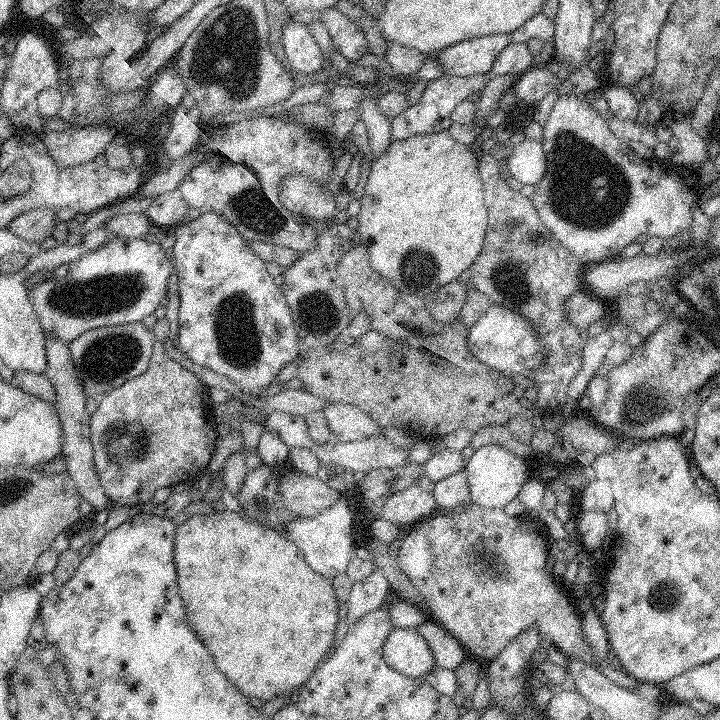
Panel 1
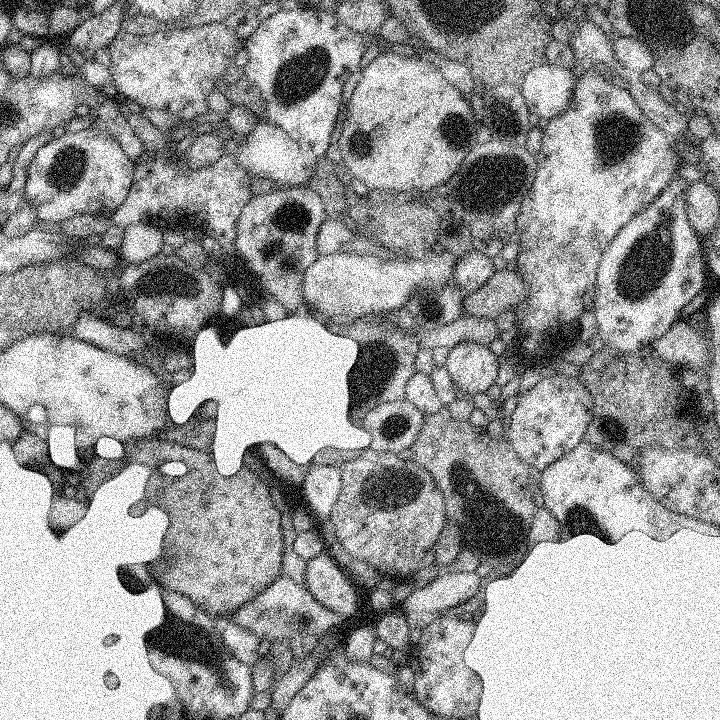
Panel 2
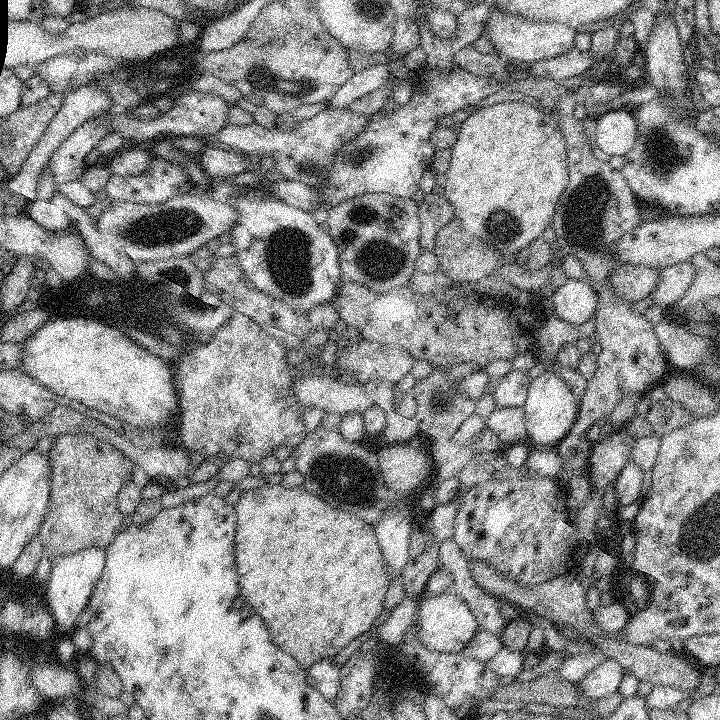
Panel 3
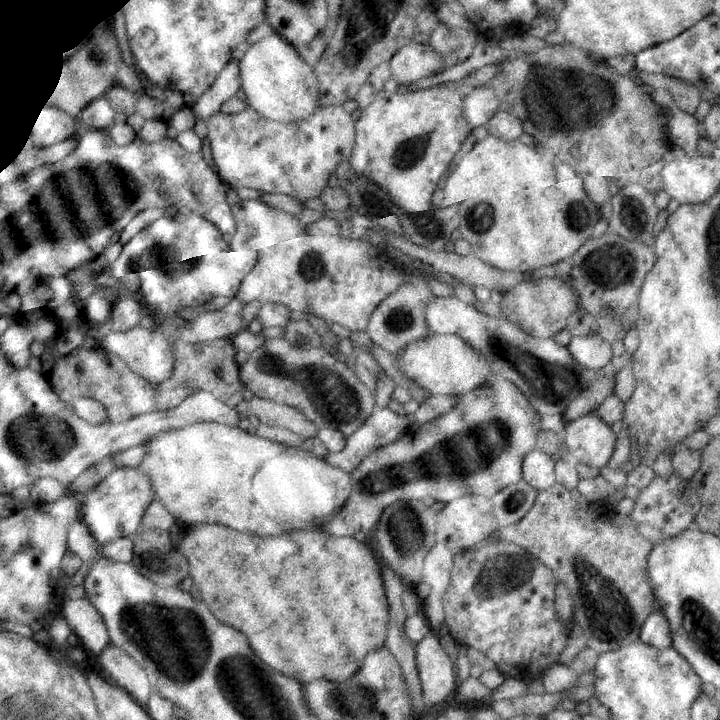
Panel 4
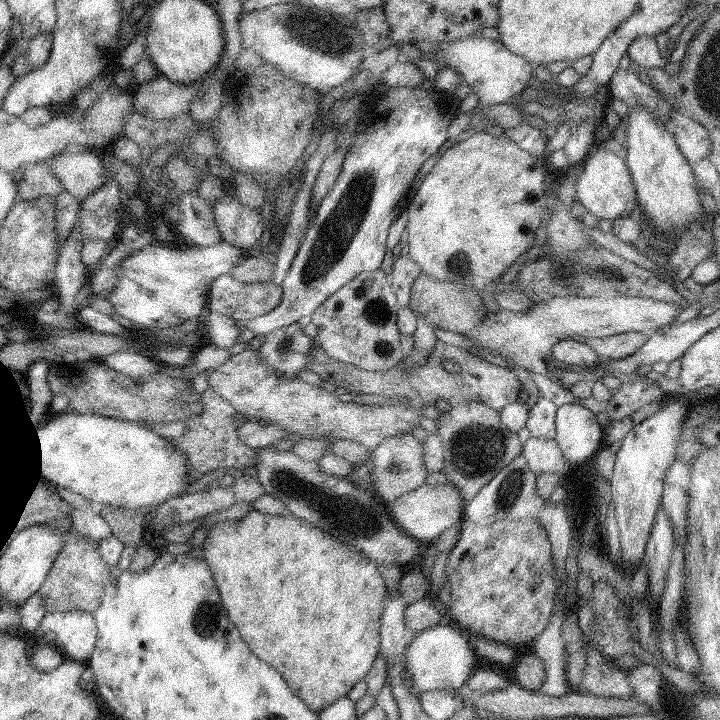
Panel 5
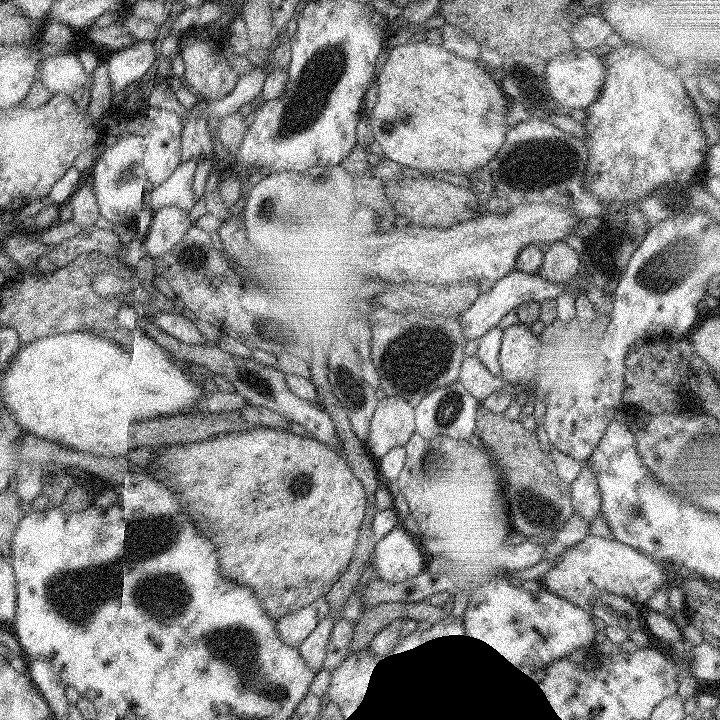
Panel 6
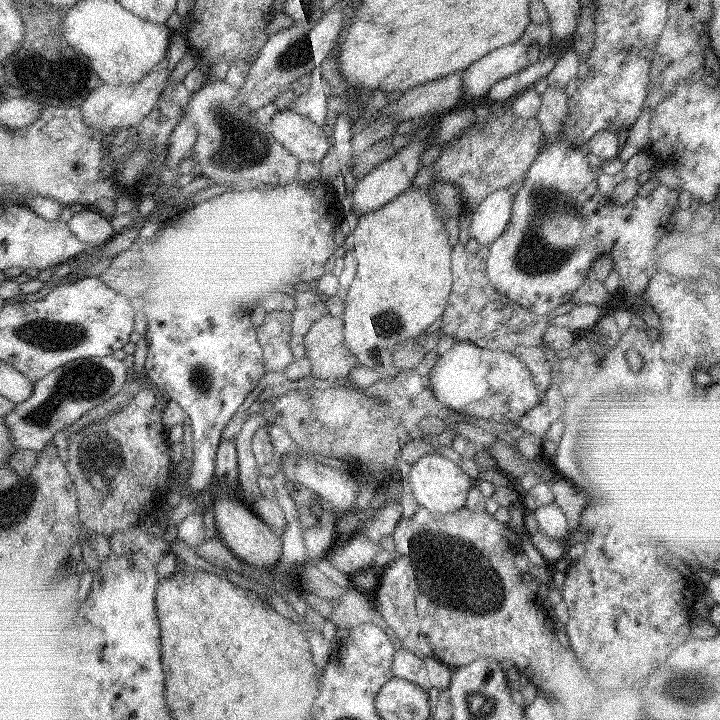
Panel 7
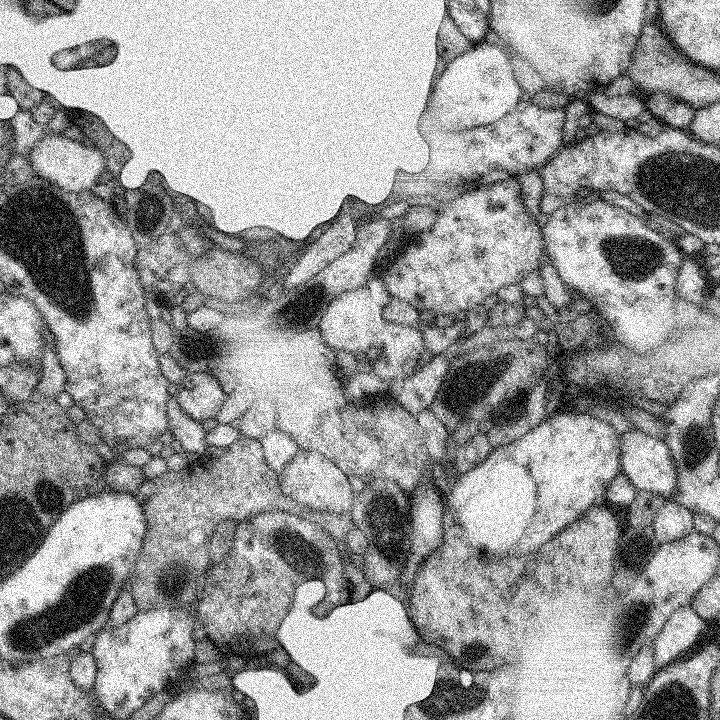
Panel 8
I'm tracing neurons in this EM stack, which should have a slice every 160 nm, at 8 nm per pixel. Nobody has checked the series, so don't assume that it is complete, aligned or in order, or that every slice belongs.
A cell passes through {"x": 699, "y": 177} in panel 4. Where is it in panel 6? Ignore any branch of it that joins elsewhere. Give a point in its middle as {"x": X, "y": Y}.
{"x": 575, "y": 76}

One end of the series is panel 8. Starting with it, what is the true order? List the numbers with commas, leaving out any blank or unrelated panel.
8, 4, 2, 6, 5, 3, 1, 7

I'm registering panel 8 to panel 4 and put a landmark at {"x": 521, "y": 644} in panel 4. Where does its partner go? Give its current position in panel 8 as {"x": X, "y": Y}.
{"x": 260, "y": 614}

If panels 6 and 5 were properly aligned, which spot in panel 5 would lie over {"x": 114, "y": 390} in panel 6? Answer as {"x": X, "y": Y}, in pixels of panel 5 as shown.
{"x": 163, "y": 456}

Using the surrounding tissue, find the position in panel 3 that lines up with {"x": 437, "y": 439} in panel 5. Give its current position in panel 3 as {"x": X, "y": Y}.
{"x": 410, "y": 383}

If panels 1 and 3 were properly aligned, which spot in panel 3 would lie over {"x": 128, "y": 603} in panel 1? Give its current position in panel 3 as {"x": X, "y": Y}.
{"x": 185, "y": 577}

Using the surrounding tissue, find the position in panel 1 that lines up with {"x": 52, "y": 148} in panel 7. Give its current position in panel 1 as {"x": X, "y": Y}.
{"x": 81, "y": 87}

